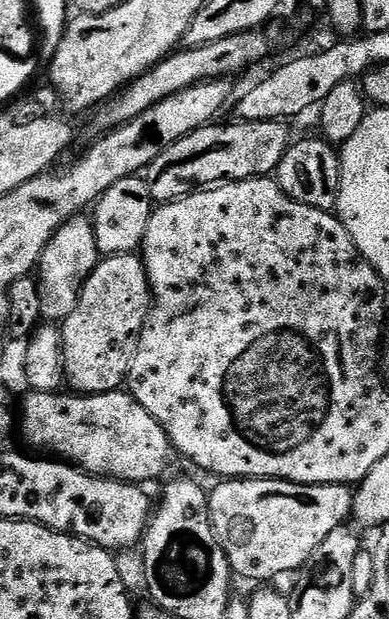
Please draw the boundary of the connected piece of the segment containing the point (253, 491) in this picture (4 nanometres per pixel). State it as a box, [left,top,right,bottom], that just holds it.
[209,479,354,583]

